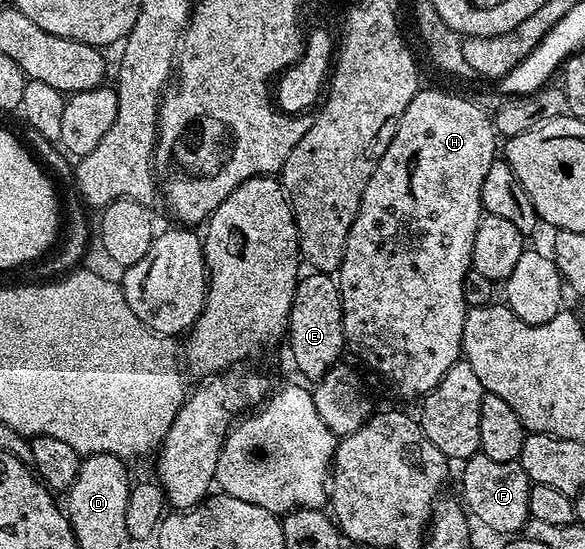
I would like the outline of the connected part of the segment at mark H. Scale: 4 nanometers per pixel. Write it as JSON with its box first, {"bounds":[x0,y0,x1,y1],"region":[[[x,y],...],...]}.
{"bounds":[338,90,498,398],"region":[[[444,90],[416,91],[414,100],[406,108],[402,120],[398,124],[398,132],[394,132],[394,140],[390,140],[390,148],[382,152],[382,160],[378,160],[378,168],[374,168],[374,176],[370,176],[370,184],[366,184],[366,192],[362,192],[362,204],[358,208],[358,216],[350,228],[350,236],[346,240],[346,252],[342,256],[342,264],[338,271],[338,285],[342,300],[342,316],[344,317],[344,340],[349,351],[353,350],[374,373],[385,378],[404,398],[416,398],[429,394],[446,376],[448,369],[461,361],[464,348],[464,321],[469,306],[464,299],[464,281],[472,269],[472,245],[474,232],[478,232],[478,224],[482,217],[482,180],[486,180],[486,172],[490,172],[490,164],[498,158],[498,135],[493,119],[476,102],[468,98],[459,98],[456,94],[447,94]]]}

